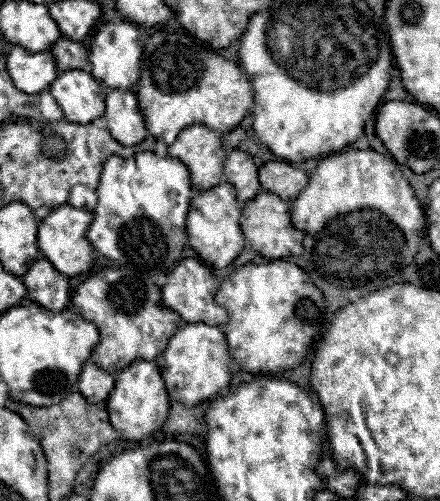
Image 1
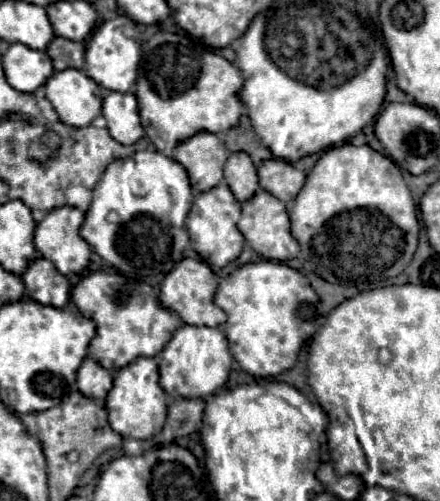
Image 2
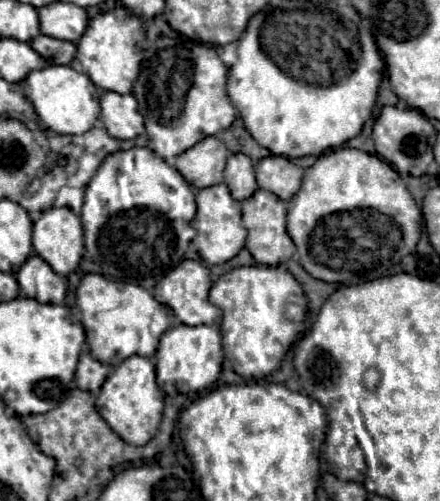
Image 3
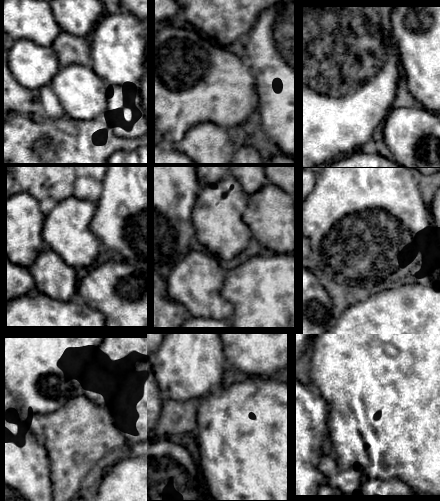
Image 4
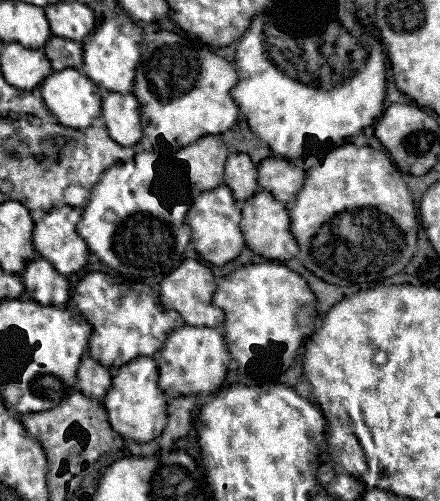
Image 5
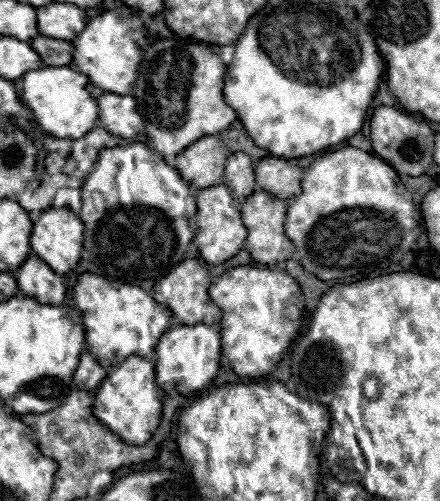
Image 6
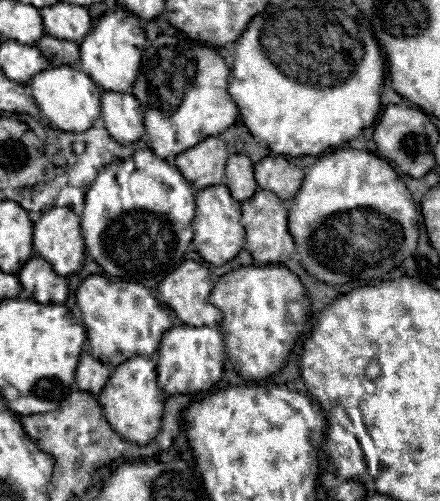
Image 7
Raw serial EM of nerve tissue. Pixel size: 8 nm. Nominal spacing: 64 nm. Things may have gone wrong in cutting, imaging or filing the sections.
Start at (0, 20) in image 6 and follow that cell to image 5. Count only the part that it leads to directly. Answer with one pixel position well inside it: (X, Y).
(13, 21)

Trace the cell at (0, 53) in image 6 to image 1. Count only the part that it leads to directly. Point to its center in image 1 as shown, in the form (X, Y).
(32, 72)

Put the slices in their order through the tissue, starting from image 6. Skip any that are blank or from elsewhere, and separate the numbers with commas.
6, 3, 7, 5, 2, 4, 1

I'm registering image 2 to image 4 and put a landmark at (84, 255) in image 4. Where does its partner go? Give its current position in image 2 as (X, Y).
(77, 263)

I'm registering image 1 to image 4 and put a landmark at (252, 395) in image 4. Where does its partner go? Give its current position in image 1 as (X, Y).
(259, 396)

